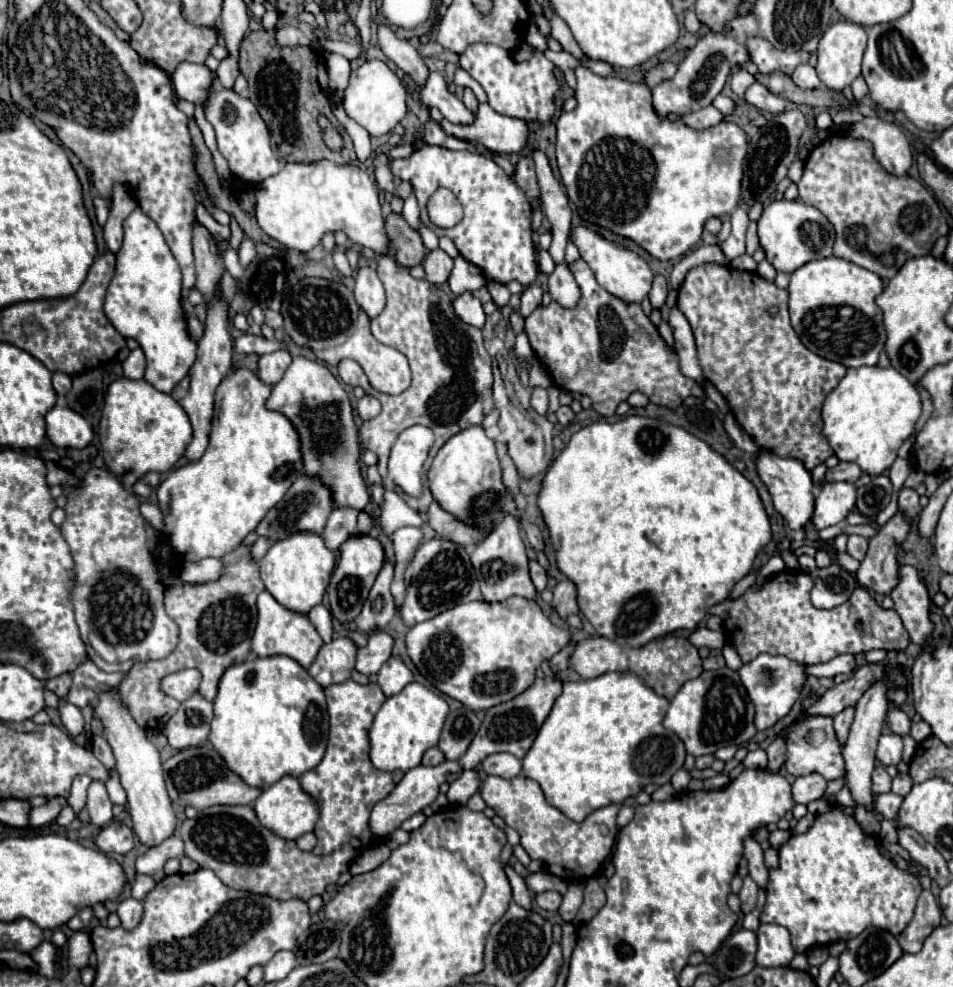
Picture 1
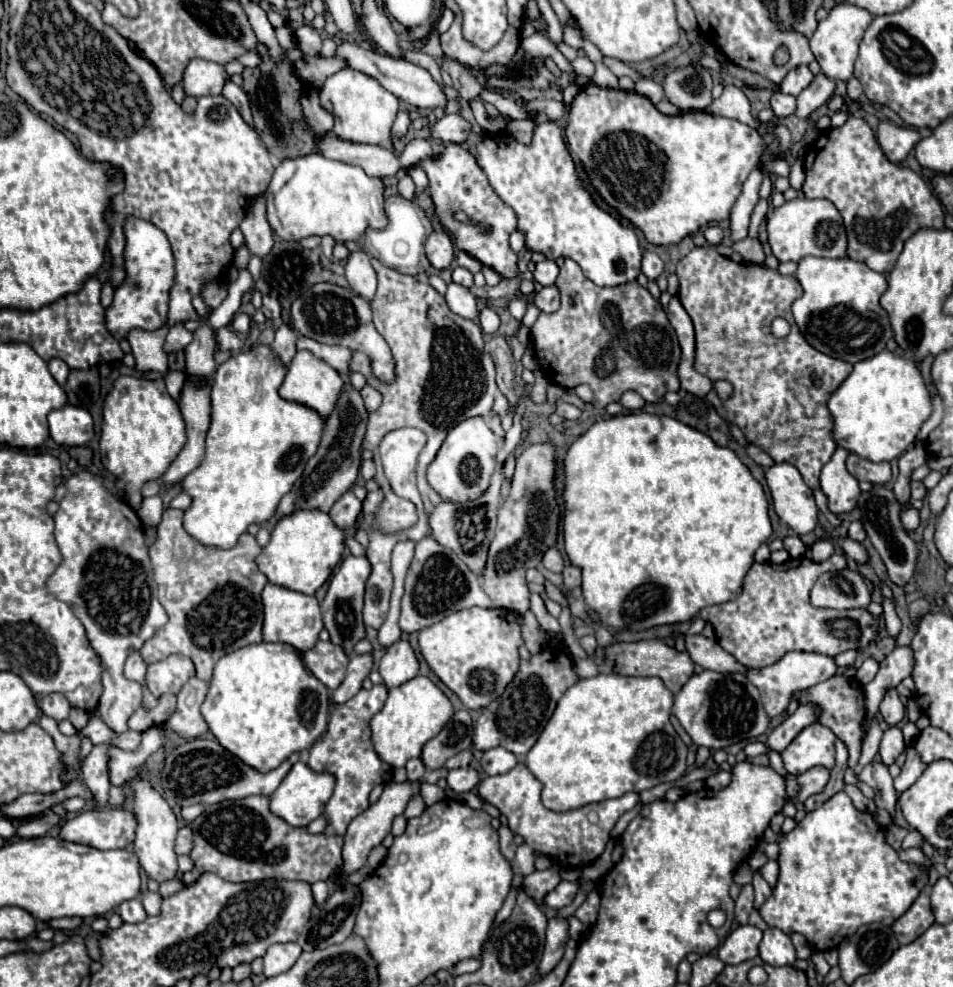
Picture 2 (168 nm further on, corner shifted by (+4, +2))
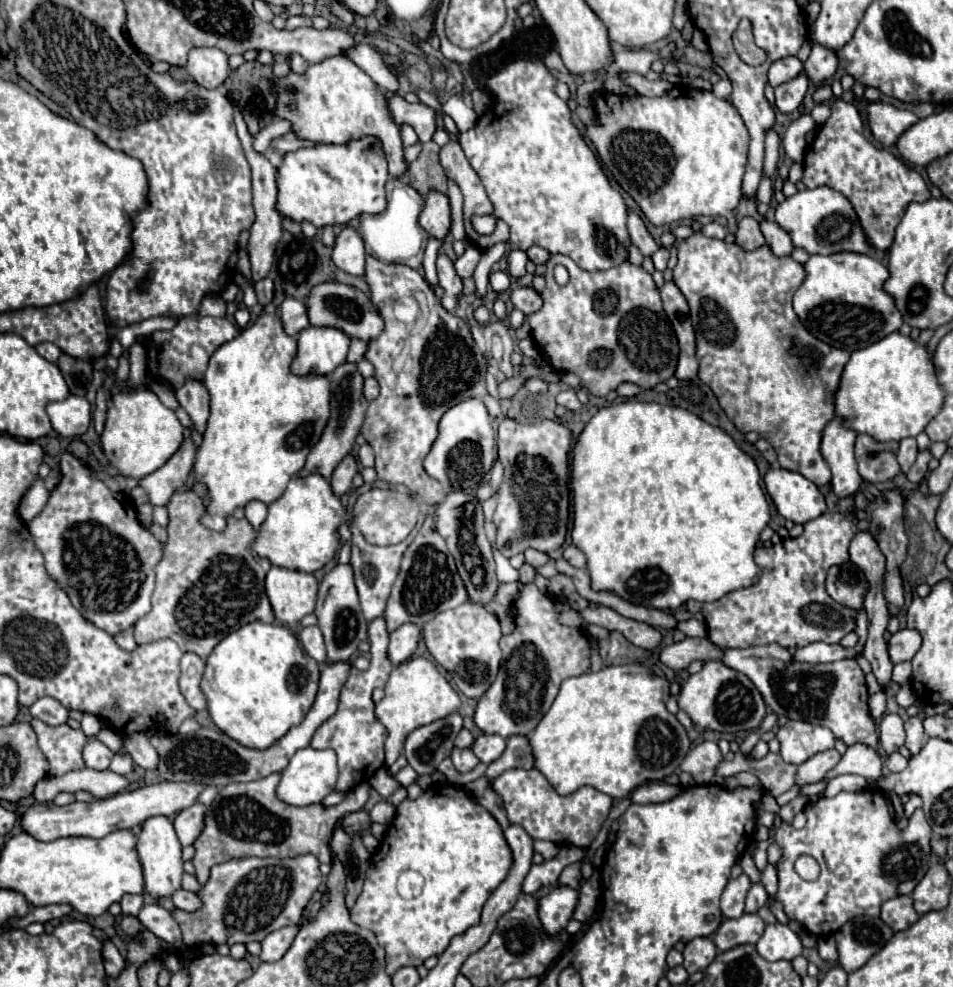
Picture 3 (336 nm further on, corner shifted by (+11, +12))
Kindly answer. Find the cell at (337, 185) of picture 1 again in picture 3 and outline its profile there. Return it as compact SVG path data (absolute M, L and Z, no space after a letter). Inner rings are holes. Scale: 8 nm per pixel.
M366 136L348 144L318 144L314 148L300 148L286 154L278 168L278 200L276 212L294 222L312 222L316 228L348 224L352 218L364 214L380 214L386 206L384 184L388 180L388 166L378 138Z

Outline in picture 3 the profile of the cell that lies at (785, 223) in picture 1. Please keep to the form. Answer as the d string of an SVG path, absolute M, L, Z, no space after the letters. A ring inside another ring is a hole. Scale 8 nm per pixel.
M820 186L814 190L800 190L776 206L776 224L786 230L792 238L794 248L804 248L808 254L834 254L842 250L868 254L870 246L864 238L860 222L854 214L852 204L836 190Z

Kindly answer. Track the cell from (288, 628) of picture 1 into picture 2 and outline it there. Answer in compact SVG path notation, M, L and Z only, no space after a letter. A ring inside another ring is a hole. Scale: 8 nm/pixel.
M267 584L263 590L263 606L265 606L265 622L263 622L263 640L267 642L285 642L297 648L299 652L307 652L315 646L319 632L323 630L321 608L315 596L307 596L303 592L295 592L277 584Z

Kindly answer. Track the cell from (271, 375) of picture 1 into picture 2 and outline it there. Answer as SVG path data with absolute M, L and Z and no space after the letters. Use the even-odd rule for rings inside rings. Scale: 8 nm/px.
M283 324L275 334L275 342L271 344L271 348L279 354L279 358L285 364L289 364L297 352L297 338L299 338L299 334L293 330L291 324Z

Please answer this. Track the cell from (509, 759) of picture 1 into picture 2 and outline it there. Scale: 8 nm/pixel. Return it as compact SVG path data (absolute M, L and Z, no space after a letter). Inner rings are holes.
M491 748L483 752L481 758L481 766L489 776L499 776L499 774L507 774L509 770L513 770L517 764L517 758L513 752L505 750L505 748Z

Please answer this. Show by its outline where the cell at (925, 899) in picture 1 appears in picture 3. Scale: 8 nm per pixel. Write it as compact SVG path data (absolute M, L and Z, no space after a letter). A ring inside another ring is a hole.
M896 896L882 904L880 918L888 922L888 926L892 926L894 932L900 932L912 926L920 918L920 914L912 906L912 896Z

